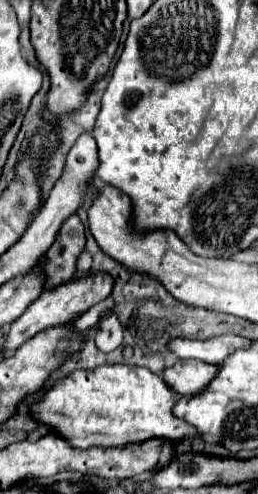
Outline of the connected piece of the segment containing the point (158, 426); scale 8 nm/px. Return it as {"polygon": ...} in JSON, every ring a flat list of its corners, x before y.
{"polygon":[[103,365,97,367,95,371,83,371,77,369,73,375,57,381,53,389,49,389,41,401,37,401,31,407,31,415,51,427,55,433,65,437,71,445,75,447,119,447,119,445,129,445,129,443,141,443,147,439,169,439,169,441,179,441,183,437,195,437,197,431,193,425,189,425,183,419,177,419,173,415,173,405,177,403,177,393,155,373,151,373,145,367,137,365]]}

